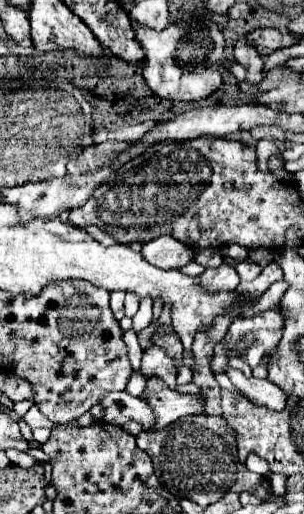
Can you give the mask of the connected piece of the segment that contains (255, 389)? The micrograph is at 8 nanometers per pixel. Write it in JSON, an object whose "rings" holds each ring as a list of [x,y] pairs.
{"rings":[[[228,368],[226,374],[232,380],[232,384],[236,388],[240,388],[248,396],[248,400],[252,400],[254,404],[260,404],[260,406],[266,406],[266,408],[278,410],[278,412],[284,408],[288,396],[284,390],[280,390],[270,380],[258,380],[254,376],[246,378],[240,370],[232,370],[232,368]]]}

